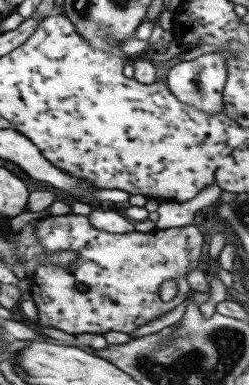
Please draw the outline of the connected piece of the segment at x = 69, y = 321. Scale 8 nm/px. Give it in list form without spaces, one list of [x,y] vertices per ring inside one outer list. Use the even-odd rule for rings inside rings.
[[[72,213],[41,218],[34,227],[36,241],[43,250],[51,254],[69,250],[76,254],[75,262],[71,262],[67,266],[53,264],[48,259],[37,264],[29,289],[39,312],[39,319],[37,319],[36,324],[29,323],[35,329],[36,326],[55,328],[74,336],[79,335],[79,333],[104,335],[108,331],[130,334],[135,329],[139,329],[141,326],[147,325],[155,319],[160,319],[163,315],[175,310],[175,307],[181,305],[193,292],[187,281],[187,272],[197,265],[197,257],[199,257],[199,251],[203,247],[203,235],[193,225],[181,227],[181,229],[167,229],[167,231],[156,228],[147,233],[136,230],[131,233],[109,233],[95,228],[87,216],[83,217],[83,215]],[[167,279],[175,280],[177,294],[172,300],[165,302],[161,300],[160,289],[161,283]],[[77,283],[85,284],[88,289],[79,290]]]

